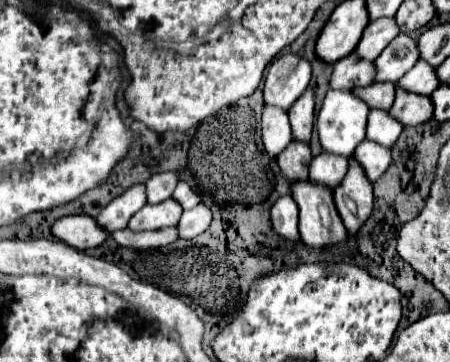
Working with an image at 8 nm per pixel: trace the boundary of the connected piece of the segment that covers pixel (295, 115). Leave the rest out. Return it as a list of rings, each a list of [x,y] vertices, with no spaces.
[[[308,88],[288,110],[292,134],[296,140],[306,140],[306,142],[310,140],[314,128],[314,100],[316,100],[314,90]]]

